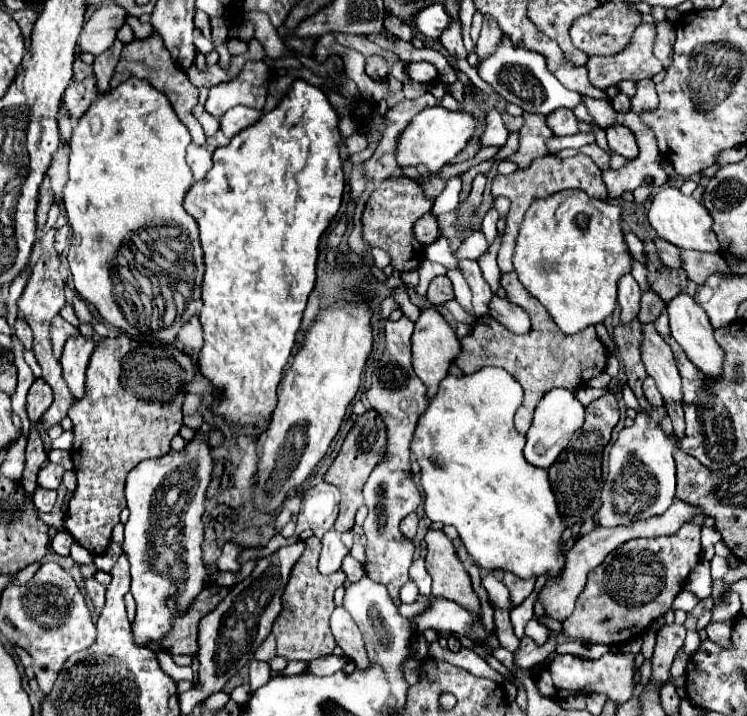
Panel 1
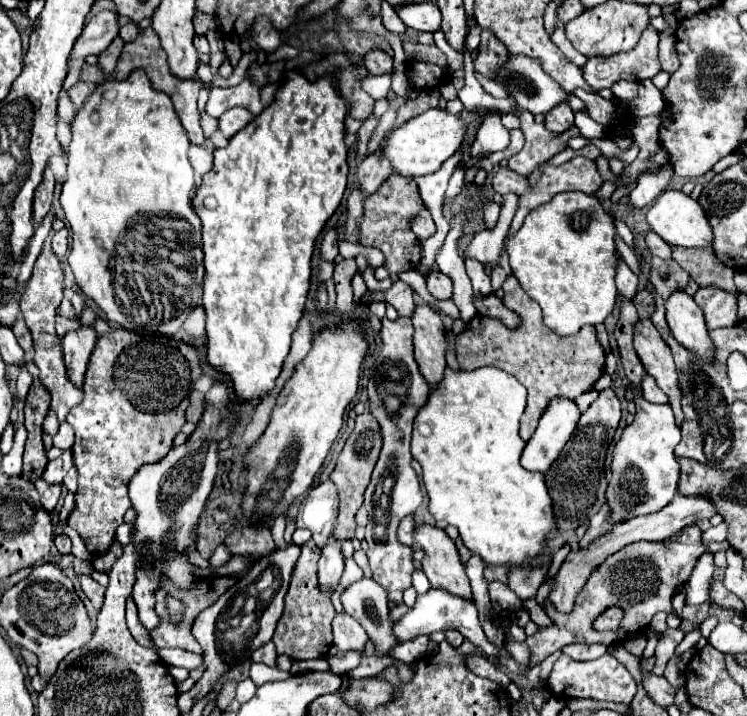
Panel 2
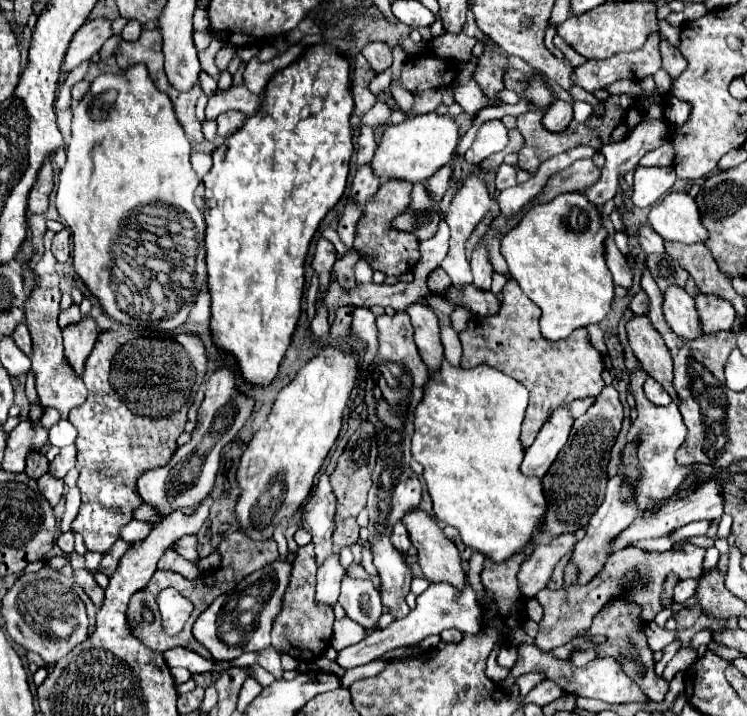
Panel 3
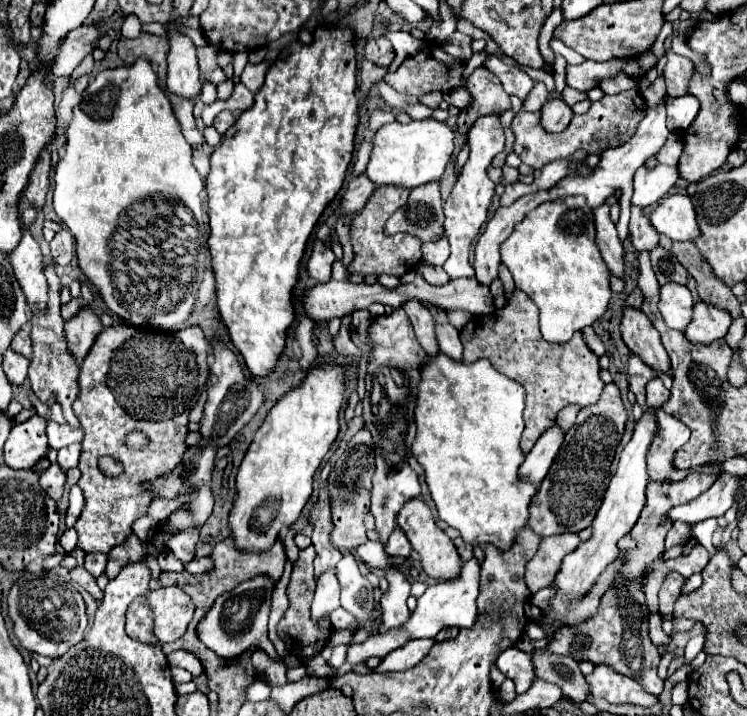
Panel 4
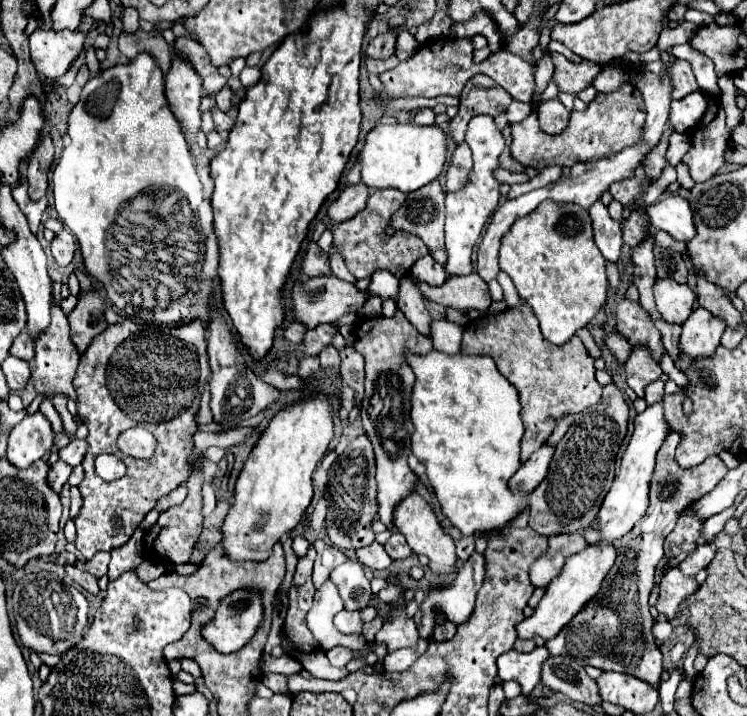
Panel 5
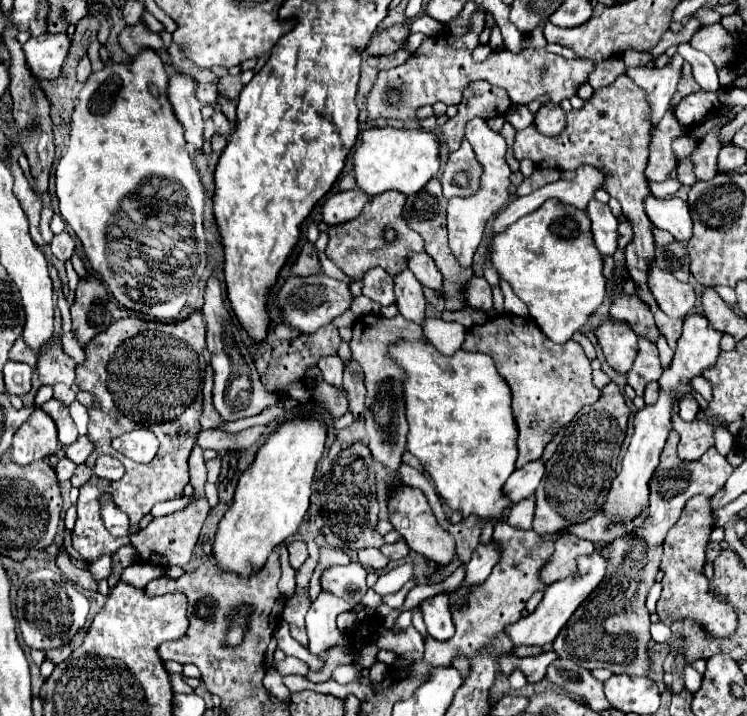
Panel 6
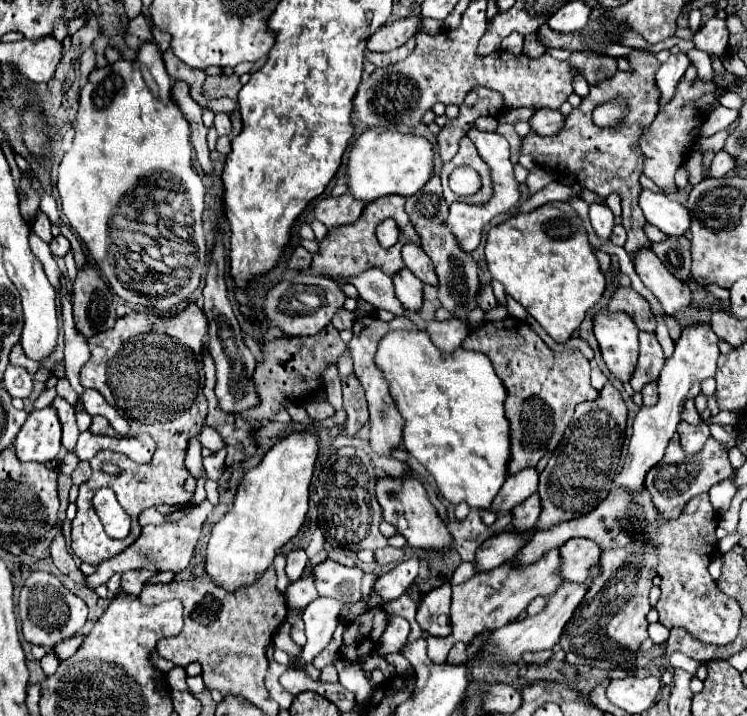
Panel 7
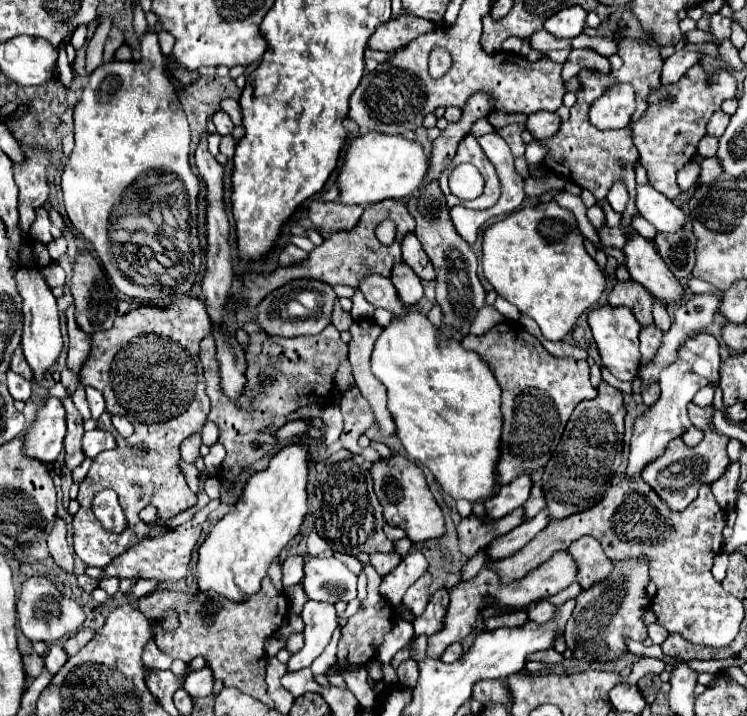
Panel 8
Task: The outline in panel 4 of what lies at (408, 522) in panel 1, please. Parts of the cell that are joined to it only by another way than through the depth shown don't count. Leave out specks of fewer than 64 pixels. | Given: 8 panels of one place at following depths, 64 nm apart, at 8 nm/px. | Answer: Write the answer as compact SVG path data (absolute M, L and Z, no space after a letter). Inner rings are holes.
M396 528L396 530L392 532L392 536L390 536L388 542L384 544L384 548L386 548L386 554L398 556L398 558L410 558L410 552L412 552L410 542L408 542L408 538L404 536L404 532L402 532L400 528Z

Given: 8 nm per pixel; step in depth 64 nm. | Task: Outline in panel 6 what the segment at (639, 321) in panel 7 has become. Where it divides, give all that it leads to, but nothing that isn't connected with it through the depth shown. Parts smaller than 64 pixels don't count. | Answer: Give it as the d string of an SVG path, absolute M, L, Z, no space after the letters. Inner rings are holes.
M622 292L620 298L616 298L612 302L610 316L616 320L626 320L638 336L644 336L644 338L656 342L658 328L656 328L654 316L652 316L648 304L644 304L638 294L624 294Z

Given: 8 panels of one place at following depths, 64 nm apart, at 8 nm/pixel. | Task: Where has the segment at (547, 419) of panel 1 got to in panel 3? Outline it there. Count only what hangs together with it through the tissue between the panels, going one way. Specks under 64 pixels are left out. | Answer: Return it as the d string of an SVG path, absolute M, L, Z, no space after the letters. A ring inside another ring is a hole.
M560 406L558 410L552 412L548 422L542 426L534 444L526 450L524 462L520 466L522 474L544 478L544 472L548 472L548 468L556 460L558 452L566 444L570 428L572 428L572 418L570 418L566 406Z

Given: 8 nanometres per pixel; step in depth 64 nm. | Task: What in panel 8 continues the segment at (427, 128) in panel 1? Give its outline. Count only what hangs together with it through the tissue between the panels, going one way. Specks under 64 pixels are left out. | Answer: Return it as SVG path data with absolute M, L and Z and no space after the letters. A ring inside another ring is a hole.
M368 132L364 136L350 140L346 148L344 164L336 180L340 190L338 200L342 204L356 204L356 206L370 206L388 198L400 200L418 188L418 184L426 176L426 168L428 158L418 142L406 140L404 136Z

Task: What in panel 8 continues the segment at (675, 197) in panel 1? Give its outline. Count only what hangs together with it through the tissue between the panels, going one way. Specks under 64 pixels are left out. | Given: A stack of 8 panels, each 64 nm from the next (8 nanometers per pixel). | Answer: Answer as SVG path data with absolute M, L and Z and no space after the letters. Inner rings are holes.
M650 184L636 188L636 208L656 230L670 234L682 228L684 212Z

